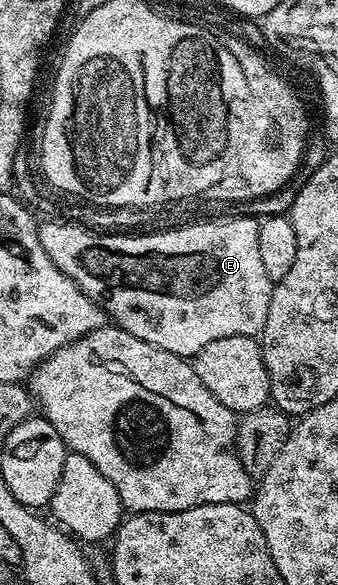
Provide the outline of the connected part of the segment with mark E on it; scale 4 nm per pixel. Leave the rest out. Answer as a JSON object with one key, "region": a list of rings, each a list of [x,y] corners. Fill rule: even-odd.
{"region":[[[255,217],[213,220],[161,233],[125,235],[97,232],[61,219],[43,222],[39,226],[39,235],[46,255],[119,328],[146,343],[154,343],[154,347],[162,347],[162,351],[191,359],[206,347],[206,343],[214,343],[214,339],[230,339],[230,335],[256,337],[266,323],[266,311],[270,311],[274,282],[270,275],[266,275],[262,250],[258,247],[260,221]]]}

